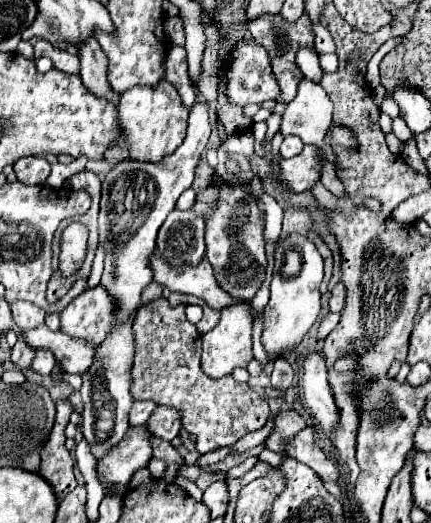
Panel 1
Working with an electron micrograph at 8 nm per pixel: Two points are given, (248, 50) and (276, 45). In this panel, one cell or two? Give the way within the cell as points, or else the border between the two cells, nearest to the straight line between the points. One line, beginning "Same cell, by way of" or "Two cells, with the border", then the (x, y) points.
Two cells, with the border (253, 40), (266, 49), (271, 60), (274, 76), (281, 86), (282, 95), (276, 100)

